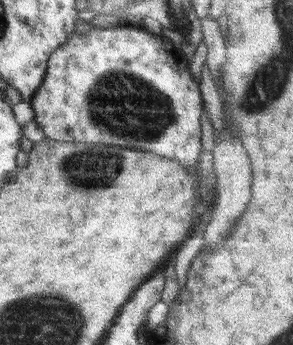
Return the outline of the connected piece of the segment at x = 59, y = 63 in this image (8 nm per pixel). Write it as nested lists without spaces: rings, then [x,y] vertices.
[[[143,23],[94,29],[68,39],[49,59],[47,77],[43,80],[30,105],[46,138],[134,147],[171,157],[190,170],[198,169],[202,153],[200,117],[204,111],[199,82],[194,82],[190,75],[189,61],[181,49],[176,49],[161,34],[146,30]]]

